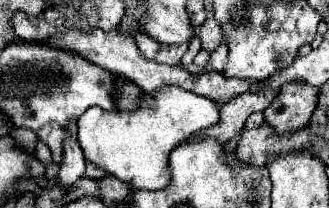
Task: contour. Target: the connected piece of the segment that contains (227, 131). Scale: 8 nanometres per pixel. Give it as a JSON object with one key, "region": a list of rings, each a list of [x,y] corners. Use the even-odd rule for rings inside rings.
{"region":[[[266,88],[260,92],[244,92],[236,98],[232,98],[230,102],[220,106],[220,122],[206,128],[204,132],[200,132],[198,136],[190,136],[188,140],[196,140],[196,138],[206,138],[206,136],[214,136],[218,142],[228,142],[238,130],[244,128],[246,118],[252,112],[262,112],[266,110],[274,98],[278,96],[278,90]]]}

